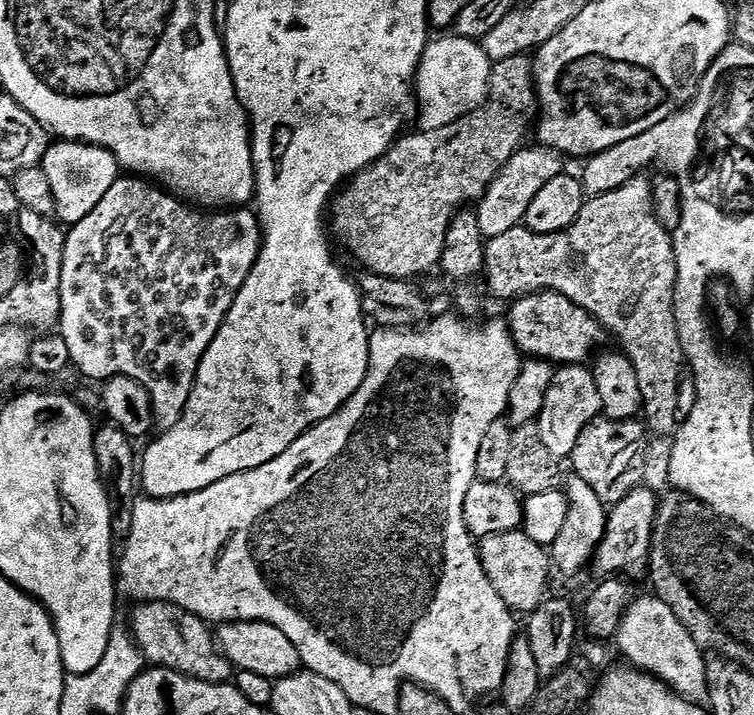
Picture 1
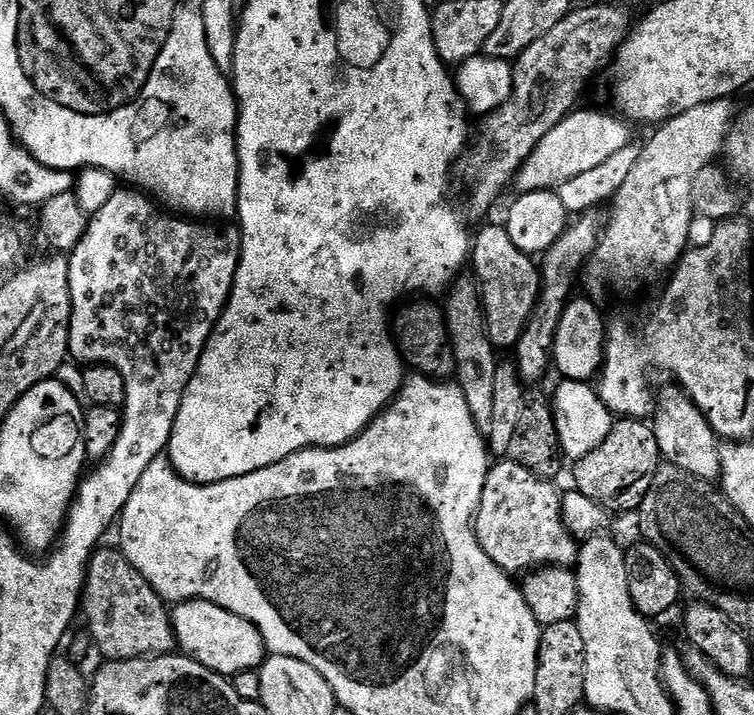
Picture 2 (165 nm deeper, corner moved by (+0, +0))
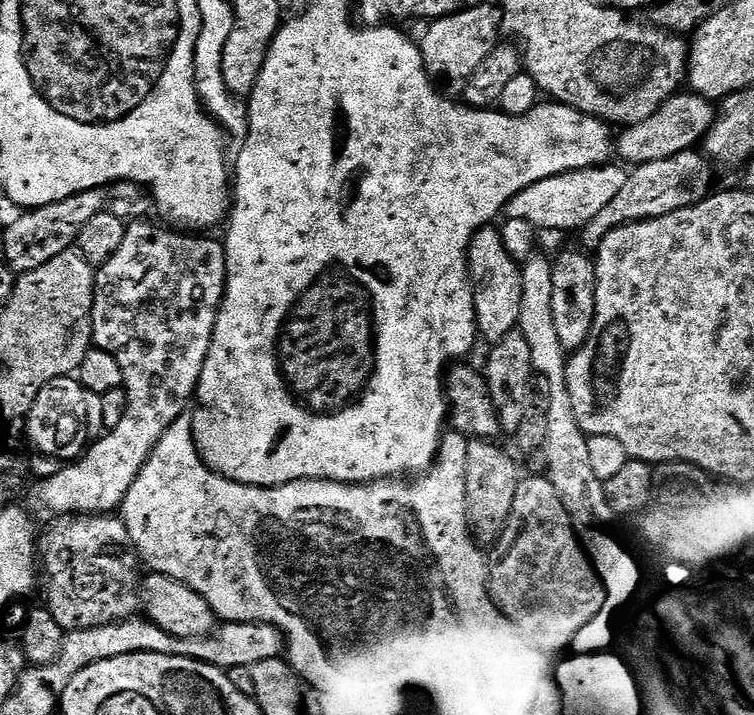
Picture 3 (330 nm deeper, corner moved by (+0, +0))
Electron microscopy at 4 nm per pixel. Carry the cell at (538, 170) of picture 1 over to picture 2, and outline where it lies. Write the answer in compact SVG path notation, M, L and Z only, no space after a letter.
M572 112L560 125L554 127L546 138L542 138L542 142L538 143L528 161L520 167L514 181L514 188L517 188L515 191L523 194L556 190L560 185L570 182L570 178L578 178L578 174L587 174L588 171L602 166L608 158L614 158L614 154L618 154L630 144L627 128L629 125L623 119L620 120L615 120L612 116L603 116L600 112Z

